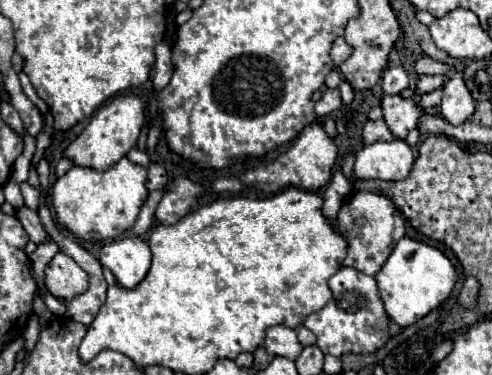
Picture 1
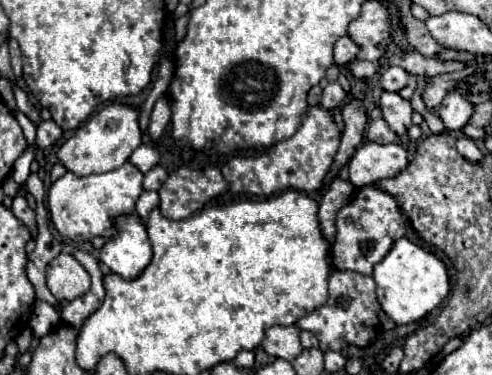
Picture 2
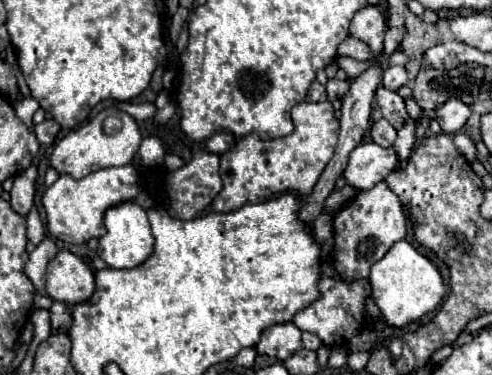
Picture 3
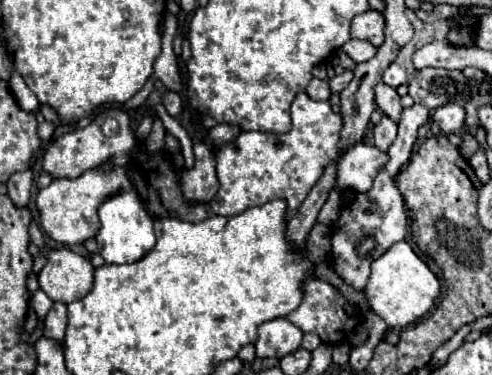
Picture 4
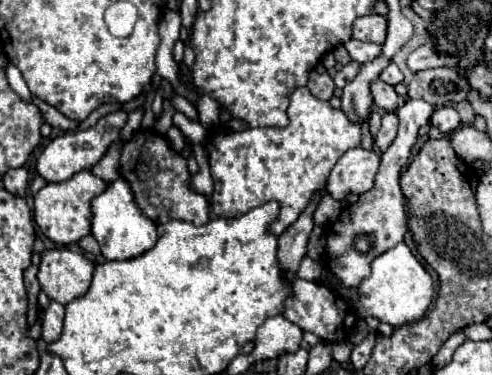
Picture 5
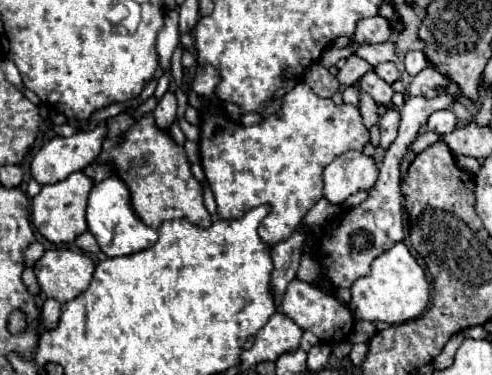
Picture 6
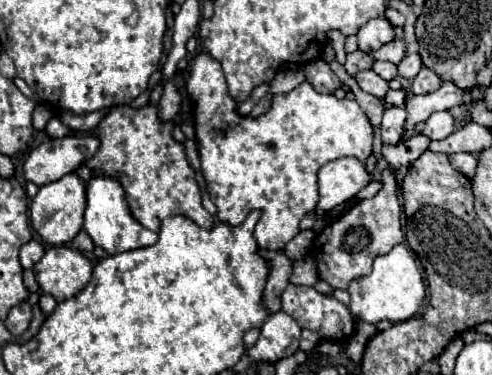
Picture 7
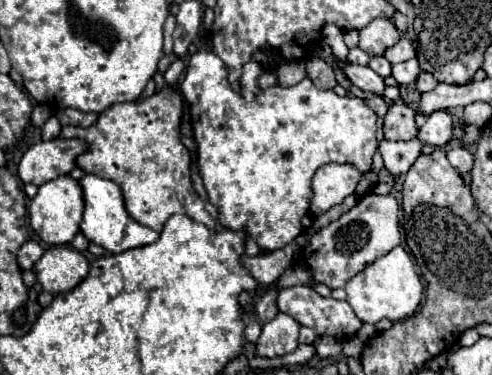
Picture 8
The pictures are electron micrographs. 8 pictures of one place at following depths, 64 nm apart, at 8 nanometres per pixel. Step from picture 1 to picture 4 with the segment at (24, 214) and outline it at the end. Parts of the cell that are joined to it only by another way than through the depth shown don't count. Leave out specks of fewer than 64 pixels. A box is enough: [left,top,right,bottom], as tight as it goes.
[8,170,32,208]

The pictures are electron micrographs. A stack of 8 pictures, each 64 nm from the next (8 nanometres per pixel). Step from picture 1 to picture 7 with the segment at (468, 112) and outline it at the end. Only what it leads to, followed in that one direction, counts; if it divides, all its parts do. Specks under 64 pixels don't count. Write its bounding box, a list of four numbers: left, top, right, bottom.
[424,112,454,140]

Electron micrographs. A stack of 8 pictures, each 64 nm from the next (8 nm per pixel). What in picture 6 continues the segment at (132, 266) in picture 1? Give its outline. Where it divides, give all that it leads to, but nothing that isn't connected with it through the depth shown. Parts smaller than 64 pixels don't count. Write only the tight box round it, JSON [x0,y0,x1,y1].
[86,176,158,258]

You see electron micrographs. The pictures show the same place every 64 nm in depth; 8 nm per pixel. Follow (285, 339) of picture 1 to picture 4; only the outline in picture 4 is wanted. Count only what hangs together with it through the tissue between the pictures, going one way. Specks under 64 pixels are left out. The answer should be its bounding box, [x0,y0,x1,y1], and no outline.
[256,318,302,358]

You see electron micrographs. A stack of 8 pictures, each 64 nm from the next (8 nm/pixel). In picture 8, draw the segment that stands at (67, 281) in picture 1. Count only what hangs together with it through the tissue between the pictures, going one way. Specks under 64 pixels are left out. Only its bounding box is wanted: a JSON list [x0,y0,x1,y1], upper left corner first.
[34,246,88,296]

